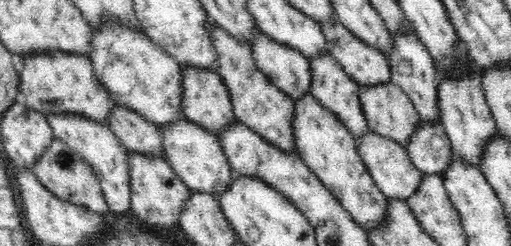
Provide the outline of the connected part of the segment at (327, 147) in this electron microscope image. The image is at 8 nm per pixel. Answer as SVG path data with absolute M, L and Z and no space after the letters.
M311 94L295 100L294 137L298 157L308 166L322 184L341 202L362 228L374 230L386 222L389 198L378 189L370 171L360 157L358 141L344 123Z

